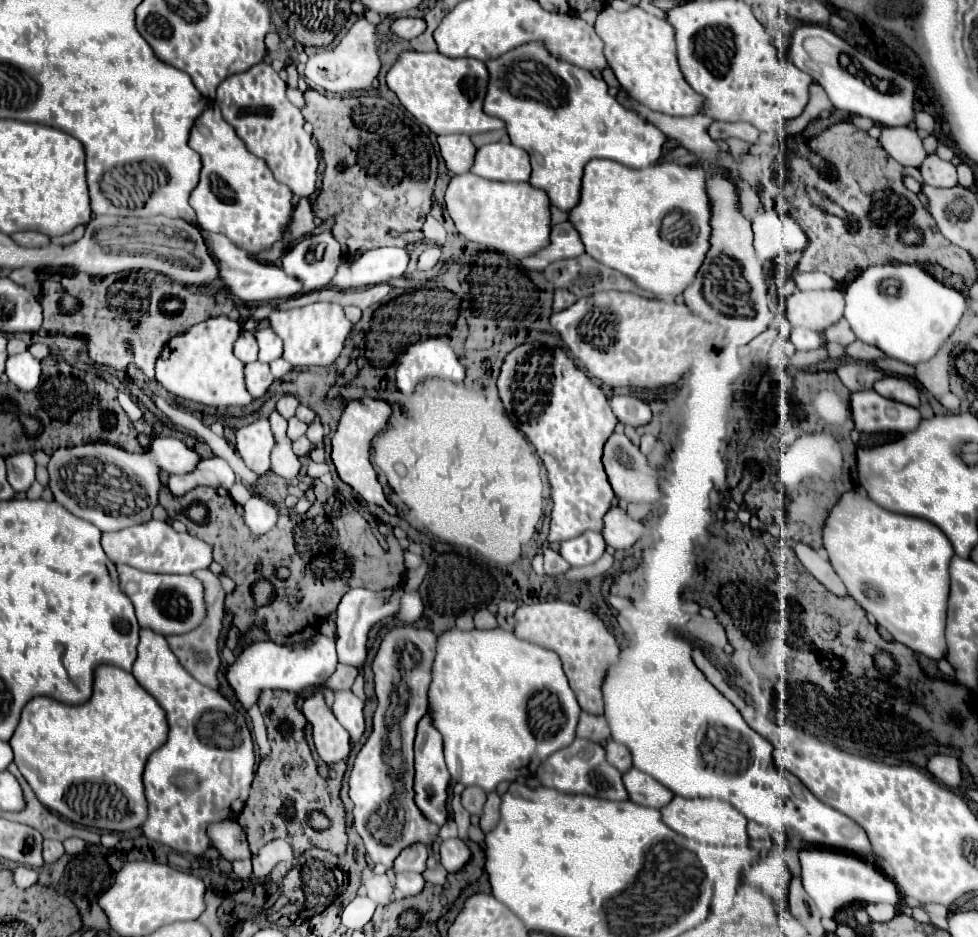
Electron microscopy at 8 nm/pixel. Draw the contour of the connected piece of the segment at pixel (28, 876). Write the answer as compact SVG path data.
M18 866L18 868L14 868L14 882L16 882L18 888L30 888L30 886L36 884L36 880L38 880L36 870L26 868L26 866Z

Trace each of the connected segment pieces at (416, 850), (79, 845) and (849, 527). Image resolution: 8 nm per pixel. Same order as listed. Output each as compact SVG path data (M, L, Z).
M416 842L400 852L400 856L394 862L394 872L424 872L426 870L426 858L428 858L428 848L422 842Z
M68 838L68 840L64 840L66 854L80 854L80 852L84 852L84 848L86 848L86 842L80 840L80 838Z
M856 490L840 496L836 506L828 512L822 530L822 542L830 556L836 574L848 588L848 594L876 618L878 626L886 628L896 642L920 652L932 660L942 658L946 650L944 640L944 608L948 600L948 564L954 556L950 540L934 528L928 520L894 514L864 498Z

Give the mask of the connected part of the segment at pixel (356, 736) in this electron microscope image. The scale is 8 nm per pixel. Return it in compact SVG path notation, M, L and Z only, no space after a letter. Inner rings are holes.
M334 690L332 712L336 720L348 730L352 742L358 742L364 734L364 700L356 698L350 690Z

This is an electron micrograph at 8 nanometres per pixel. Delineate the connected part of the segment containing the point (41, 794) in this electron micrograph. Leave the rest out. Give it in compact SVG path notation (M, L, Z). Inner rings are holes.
M100 664L94 674L94 692L92 698L86 704L80 706L68 706L56 700L50 700L46 696L32 698L20 716L18 728L14 736L10 738L10 746L14 750L14 762L22 776L28 780L30 788L34 790L36 798L52 812L72 820L72 822L84 822L82 814L76 814L74 808L66 802L66 796L72 788L72 784L78 784L80 780L106 780L106 784L116 786L116 800L112 798L110 808L106 812L94 814L94 826L112 830L112 832L124 832L132 828L140 828L148 816L148 804L144 798L144 784L142 784L142 772L148 756L162 744L162 740L168 736L168 726L164 720L164 712L160 704L134 680L134 676L118 666ZM114 764L114 780L110 782L108 770Z

